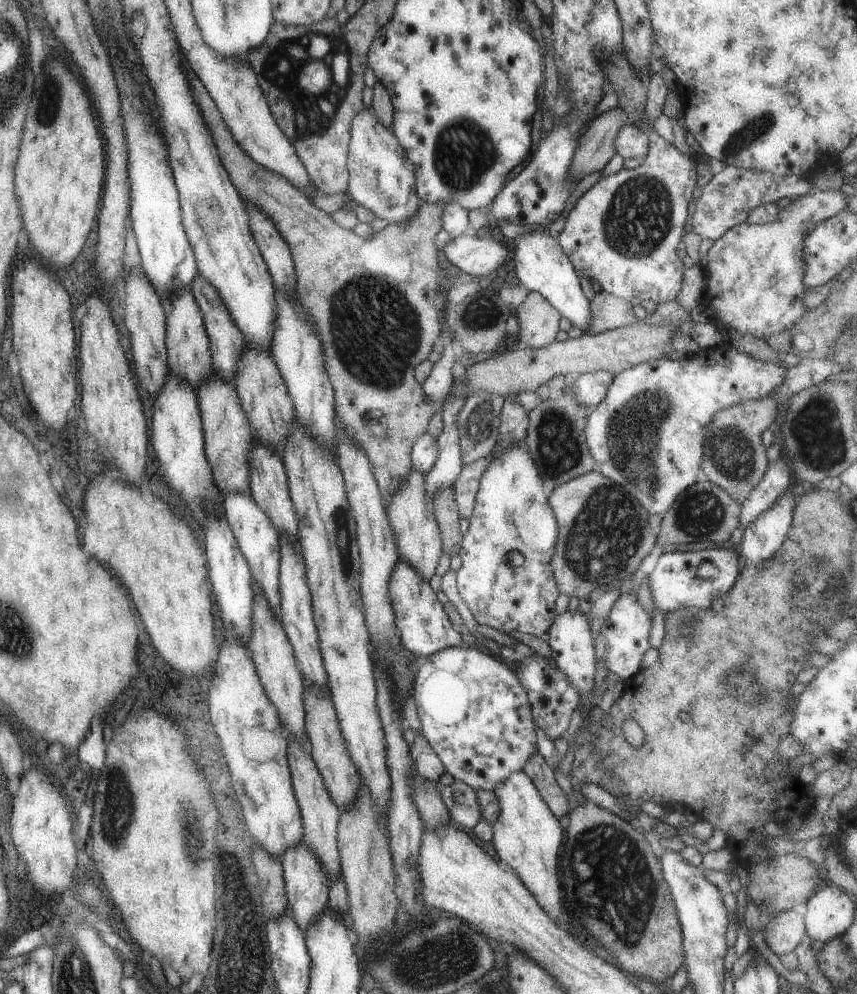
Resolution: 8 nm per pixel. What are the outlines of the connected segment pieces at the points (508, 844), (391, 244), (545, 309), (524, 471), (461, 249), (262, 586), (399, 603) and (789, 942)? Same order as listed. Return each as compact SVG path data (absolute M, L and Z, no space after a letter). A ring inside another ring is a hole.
M518 771L518 772L514 772L514 774L510 774L510 776L508 776L508 778L506 778L506 780L502 782L502 784L498 784L498 788L494 790L494 794L498 796L498 802L500 802L500 816L498 816L498 820L496 820L496 822L494 822L494 824L492 825L493 828L492 841L494 842L494 848L497 852L497 855L499 856L500 859L504 860L504 862L506 862L506 864L508 864L508 866L510 866L512 870L514 870L514 872L517 874L517 877L522 881L522 884L524 884L524 886L526 886L526 888L530 890L530 894L532 894L532 896L534 896L534 900L538 902L538 906L540 906L540 908L544 908L544 912L546 912L546 914L548 914L548 916L550 916L550 918L552 918L552 920L554 920L556 924L565 927L568 931L568 934L572 934L572 932L570 932L570 928L568 928L568 926L564 926L564 922L562 922L562 918L564 918L564 914L562 914L562 904L560 904L560 902L562 902L562 888L560 888L560 880L558 880L558 856L560 856L560 844L562 844L562 840L564 840L564 832L562 830L562 827L560 826L560 822L558 822L559 818L556 818L556 816L554 816L554 813L550 810L550 807L544 802L544 799L540 796L540 793L538 792L536 786L534 786L532 780L530 780L530 778L528 778L528 776L526 776L526 773L524 773L523 771Z
M184 56L182 66L190 80L194 102L202 110L202 118L214 138L220 160L232 184L245 202L270 216L291 248L297 278L295 294L298 294L302 308L306 308L310 324L314 322L314 330L322 342L326 370L334 389L335 414L346 426L346 431L352 434L354 442L368 456L380 492L387 503L390 492L394 492L394 488L398 488L413 470L411 452L414 440L428 431L430 418L444 408L444 401L432 400L424 394L422 385L414 377L414 369L428 358L434 340L442 330L437 303L442 274L436 258L439 244L435 239L442 229L442 212L448 204L421 201L418 212L414 212L411 220L402 224L388 224L369 238L338 226L330 214L320 210L310 197L294 188L284 176L264 168L244 152L234 140L214 99Z
M530 291L514 315L520 326L518 347L538 349L556 341L562 314L539 292Z
M516 442L514 446L508 446L508 448L494 448L492 454L494 454L494 456L491 457L490 464L486 464L486 470L482 472L478 492L476 492L474 510L472 510L472 516L469 518L469 527L463 534L461 540L461 565L456 573L458 592L464 599L464 602L468 604L468 608L472 611L478 624L490 626L490 628L496 628L496 630L505 633L514 632L514 630L516 630L516 632L524 632L524 634L530 634L530 636L541 637L544 633L547 633L556 618L556 598L558 598L560 594L554 576L553 566L551 565L558 536L556 517L548 502L549 495L546 491L543 478L540 476L540 472L538 472L538 468L536 468L534 460L530 458L530 452L522 448L521 442Z
M476 235L452 237L448 244L440 247L446 258L460 270L476 277L484 276L488 280L504 264L508 254L506 246L493 237L479 238Z
M228 492L225 495L223 511L226 520L238 540L238 548L244 554L250 572L252 574L253 590L262 590L262 594L266 596L270 608L274 610L274 614L280 618L280 534L274 528L274 524L270 522L270 518L266 516L266 512L262 512L262 508L256 504L254 496L251 492Z
M398 560L388 582L388 594L395 614L395 628L402 638L402 644L409 652L414 652L416 658L427 658L442 648L462 644L459 629L453 626L430 584L430 580L424 580L406 560Z
M790 909L770 918L763 930L767 945L777 956L794 953L802 937L806 935L802 909Z

